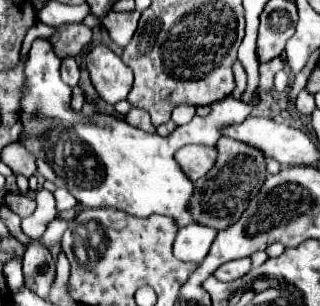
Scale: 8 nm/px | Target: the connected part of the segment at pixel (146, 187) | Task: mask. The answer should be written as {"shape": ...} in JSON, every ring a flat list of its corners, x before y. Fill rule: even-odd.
{"shape":[[36,38,30,48,30,60,26,62,26,96,22,100,22,112,20,112,24,130,20,138,26,144,26,148,34,154,38,164,38,174,54,182,58,188,70,190,70,194,86,208,118,208,138,218,162,214,176,218,178,226,194,224,192,214,188,212,188,204,194,192,194,182,182,172,182,168,174,160,174,152,184,144,216,144,220,138,220,126,242,122,252,112,252,106,246,106,240,100,228,96,216,102,208,116,194,116,188,124,178,126,172,134,158,136,134,128,120,118,110,118,104,114,94,116,94,120,86,120,82,112,74,112,70,108,70,96,72,96,72,88,66,86,60,78,60,58,54,54,50,40]]}

